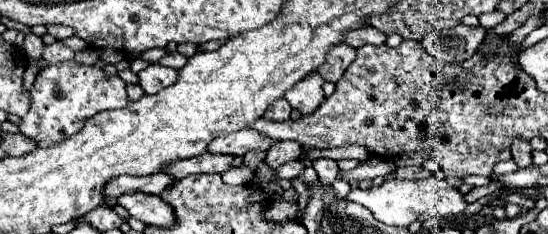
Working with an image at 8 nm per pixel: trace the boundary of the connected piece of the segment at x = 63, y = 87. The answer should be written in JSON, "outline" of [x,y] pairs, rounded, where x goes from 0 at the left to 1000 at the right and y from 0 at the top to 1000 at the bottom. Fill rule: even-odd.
{"outline":[[[131,265],[91,274],[69,308],[55,385],[55,470],[40,504],[36,564],[66,598],[69,624],[95,624],[113,590],[139,573],[161,496],[186,470],[230,453],[230,359],[215,325],[193,325],[190,299]]]}

